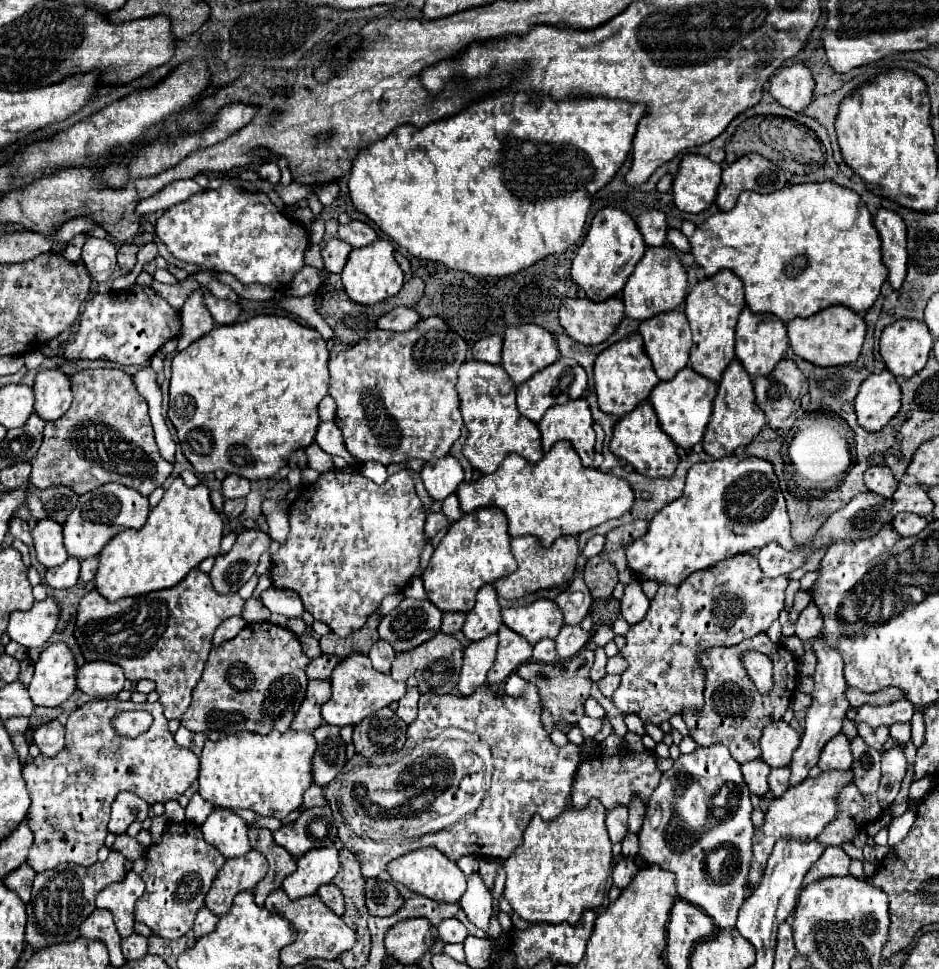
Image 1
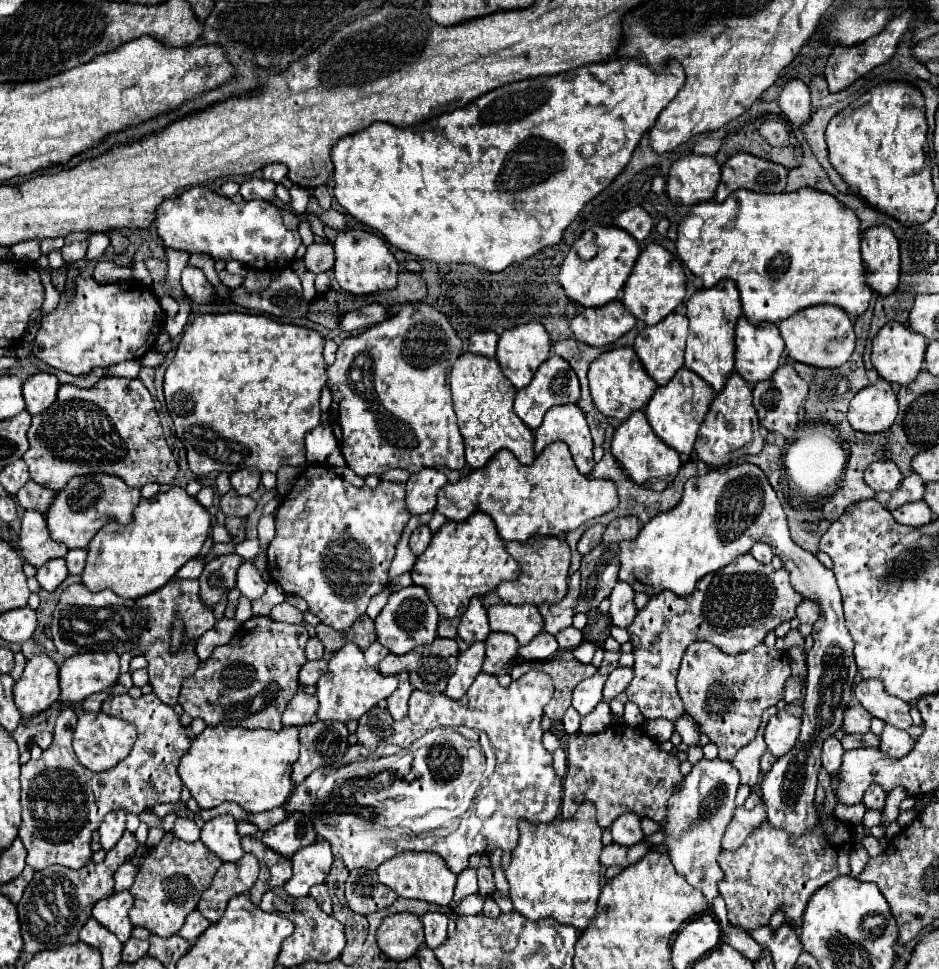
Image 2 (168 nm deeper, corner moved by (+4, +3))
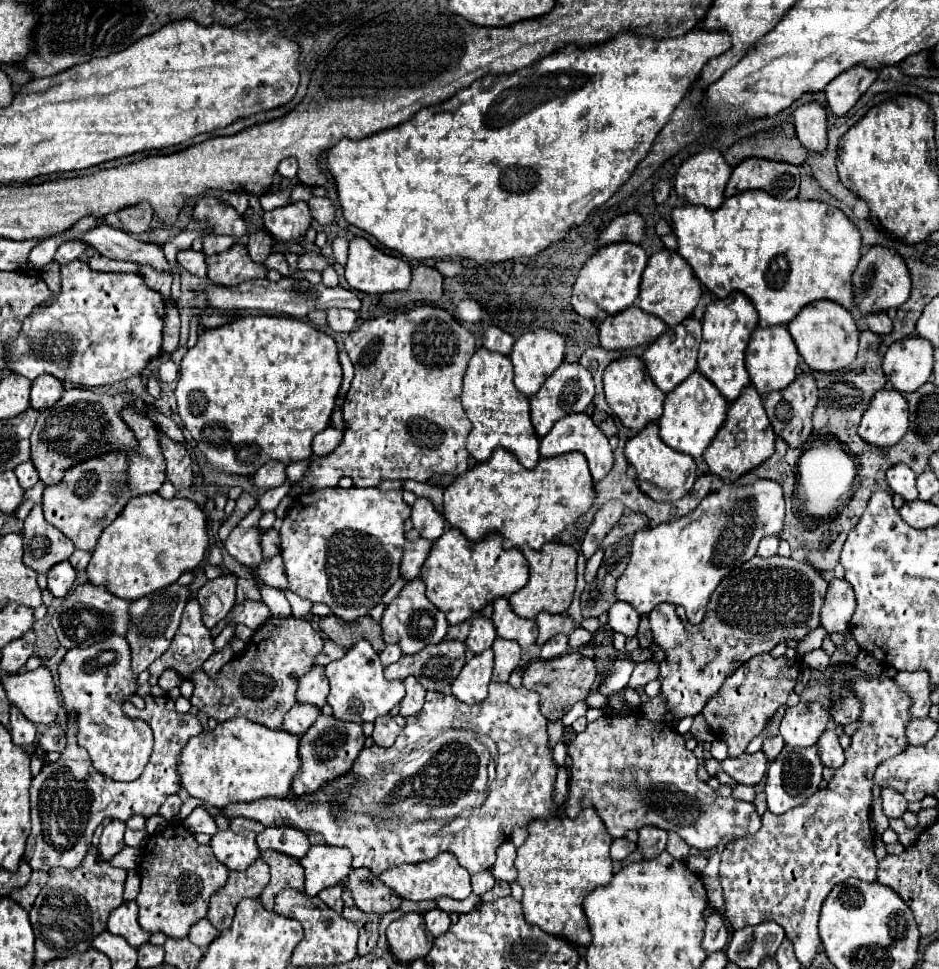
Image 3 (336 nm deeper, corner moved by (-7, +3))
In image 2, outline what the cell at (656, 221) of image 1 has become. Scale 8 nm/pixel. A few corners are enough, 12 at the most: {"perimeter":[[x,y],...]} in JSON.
{"perimeter":[[630,207],[614,219],[636,241],[652,229],[652,217],[642,207]]}

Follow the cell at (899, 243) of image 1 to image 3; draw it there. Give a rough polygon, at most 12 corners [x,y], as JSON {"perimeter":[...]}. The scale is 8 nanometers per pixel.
{"perimeter":[[873,245],[855,273],[863,313],[887,311],[909,299],[903,257]]}

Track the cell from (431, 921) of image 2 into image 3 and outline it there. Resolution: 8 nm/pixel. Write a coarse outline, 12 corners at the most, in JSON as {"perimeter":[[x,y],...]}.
{"perimeter":[[427,911],[425,923],[433,937],[447,933],[449,913]]}

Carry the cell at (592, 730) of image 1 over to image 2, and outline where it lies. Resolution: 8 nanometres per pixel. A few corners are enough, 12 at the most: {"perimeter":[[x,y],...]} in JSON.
{"perimeter":[[570,707],[564,717],[566,733],[580,729],[580,715]]}

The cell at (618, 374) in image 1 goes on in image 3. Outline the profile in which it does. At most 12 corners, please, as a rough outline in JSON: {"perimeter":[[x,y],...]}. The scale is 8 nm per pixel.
{"perimeter":[[643,359],[605,369],[605,399],[625,427],[661,417],[665,393]]}

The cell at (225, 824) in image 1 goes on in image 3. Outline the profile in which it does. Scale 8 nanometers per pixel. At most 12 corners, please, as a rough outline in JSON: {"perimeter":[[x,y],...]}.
{"perimeter":[[217,831],[211,849],[231,871],[259,857],[253,831]]}

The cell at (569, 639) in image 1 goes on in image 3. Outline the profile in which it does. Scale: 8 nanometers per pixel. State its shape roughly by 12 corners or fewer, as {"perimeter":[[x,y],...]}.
{"perimeter":[[583,627],[569,635],[569,647],[581,649],[591,643],[591,633]]}

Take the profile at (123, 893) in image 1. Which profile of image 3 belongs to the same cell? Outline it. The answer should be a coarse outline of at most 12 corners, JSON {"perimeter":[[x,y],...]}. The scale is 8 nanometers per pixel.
{"perimeter":[[137,903],[111,911],[107,931],[135,949],[149,941],[137,923]]}

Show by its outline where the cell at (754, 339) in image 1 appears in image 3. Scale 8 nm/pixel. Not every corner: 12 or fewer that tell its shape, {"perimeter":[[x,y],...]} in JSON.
{"perimeter":[[755,327],[745,351],[761,395],[795,379],[799,353],[787,327]]}

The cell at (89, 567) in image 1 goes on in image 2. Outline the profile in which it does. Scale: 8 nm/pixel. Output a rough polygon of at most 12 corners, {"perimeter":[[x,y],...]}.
{"perimeter":[[70,549],[64,559],[70,575],[80,575],[86,549]]}

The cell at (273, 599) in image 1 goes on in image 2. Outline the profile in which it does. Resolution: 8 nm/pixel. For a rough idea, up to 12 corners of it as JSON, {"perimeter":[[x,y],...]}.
{"perimeter":[[242,563],[236,587],[248,599],[260,599],[268,583],[252,563]]}

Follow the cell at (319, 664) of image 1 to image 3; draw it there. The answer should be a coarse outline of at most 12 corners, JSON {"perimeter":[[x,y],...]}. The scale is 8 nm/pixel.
{"perimeter":[[315,665],[299,679],[297,701],[323,707],[329,683]]}

